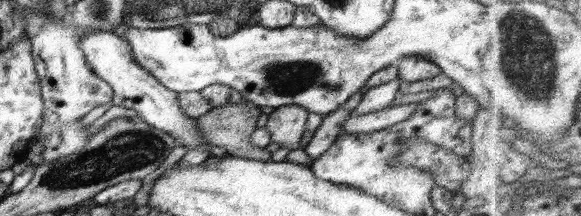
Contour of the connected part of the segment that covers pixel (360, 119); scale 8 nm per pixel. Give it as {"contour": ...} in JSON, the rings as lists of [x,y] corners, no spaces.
{"contour":[[[419,103],[393,105],[392,107],[367,114],[351,112],[350,117],[343,123],[343,133],[369,134],[378,130],[387,129],[390,126],[407,120],[419,108],[419,105]]]}

